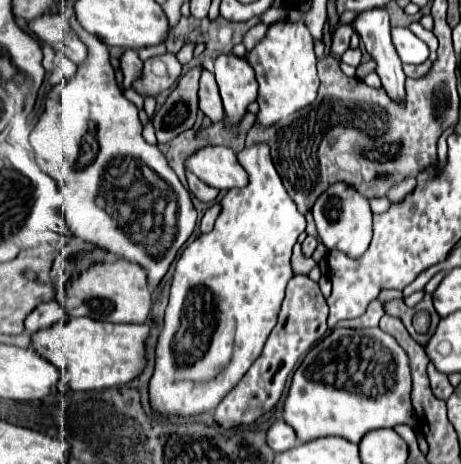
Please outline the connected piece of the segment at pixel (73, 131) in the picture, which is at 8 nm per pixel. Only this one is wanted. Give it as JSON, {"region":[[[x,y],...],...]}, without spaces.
{"region":[[[70,16],[68,22],[88,46],[90,56],[82,66],[78,66],[78,72],[72,80],[54,86],[52,92],[60,94],[60,102],[46,104],[44,114],[30,134],[30,144],[36,152],[36,164],[42,172],[50,174],[54,180],[58,180],[58,184],[64,186],[62,208],[70,232],[86,242],[94,242],[96,246],[110,250],[112,254],[120,254],[132,262],[138,262],[142,268],[146,268],[150,288],[154,288],[168,272],[178,250],[192,236],[196,226],[196,210],[192,206],[190,192],[182,186],[166,156],[142,138],[142,124],[144,126],[147,123],[148,116],[142,109],[138,118],[136,106],[124,98],[116,86],[108,48],[98,38],[94,38],[94,34],[86,32],[78,24],[76,16]]]}

